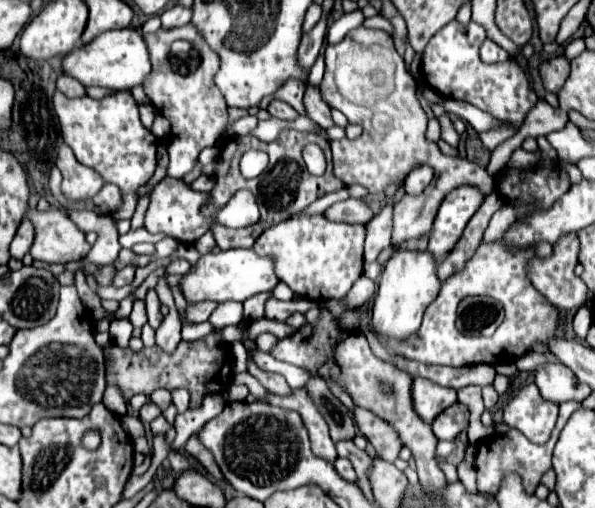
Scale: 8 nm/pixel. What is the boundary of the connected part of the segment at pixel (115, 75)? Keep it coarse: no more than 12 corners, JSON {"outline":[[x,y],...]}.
{"outline":[[110,30],[62,56],[82,86],[130,90],[150,72],[140,32]]}

